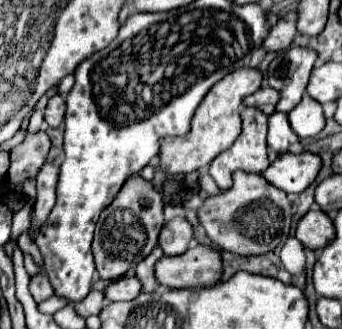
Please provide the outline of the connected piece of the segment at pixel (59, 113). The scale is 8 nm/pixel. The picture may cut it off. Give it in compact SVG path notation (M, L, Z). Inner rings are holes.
M51 96L45 108L45 122L57 128L63 124L63 118L65 118L65 100L61 96Z

